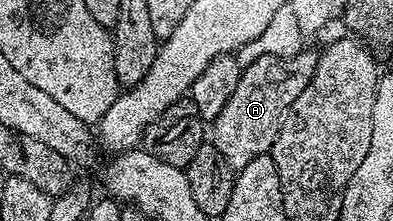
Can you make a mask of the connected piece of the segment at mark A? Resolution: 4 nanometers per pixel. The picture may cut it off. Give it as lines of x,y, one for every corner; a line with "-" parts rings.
299,51
292,57
261,57
256,63
245,66
240,75
236,91
224,104
220,115
212,122
212,143
231,169
243,169
256,155
269,153
280,135
282,120
296,103
296,95
308,87
318,66
319,54

